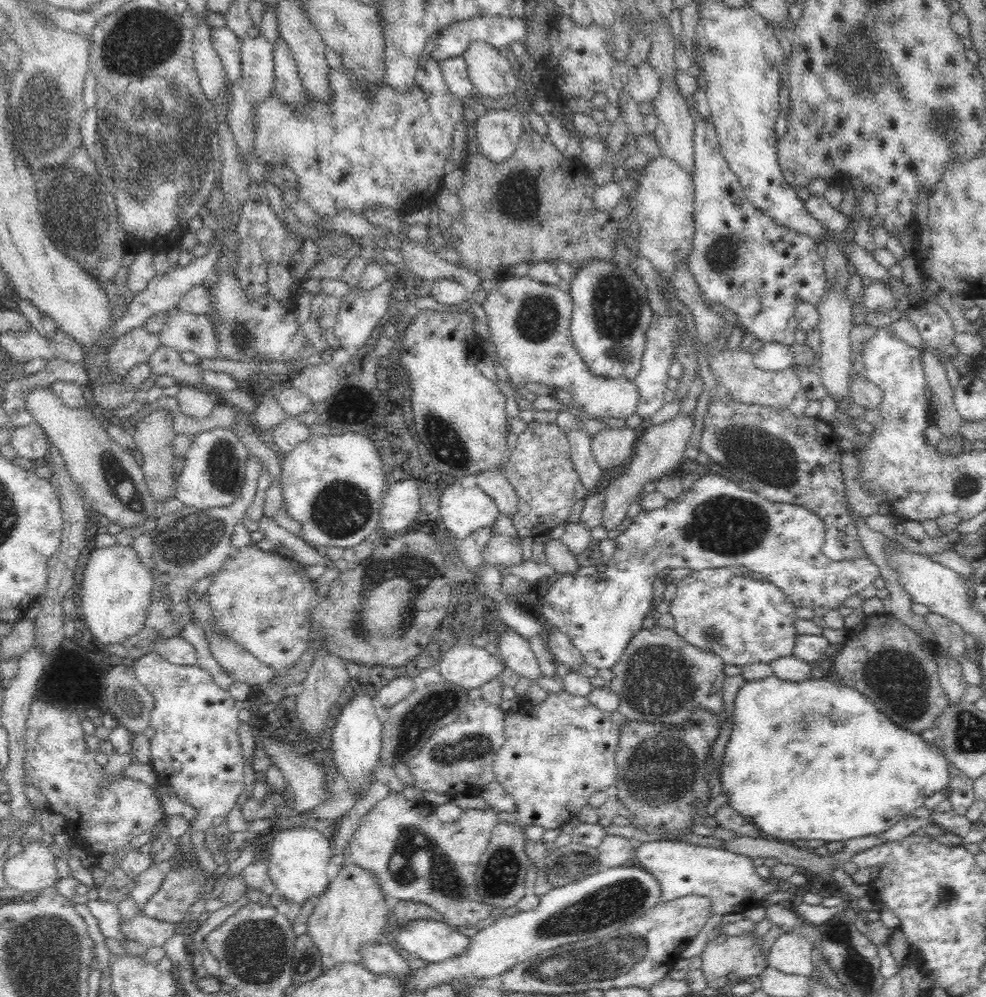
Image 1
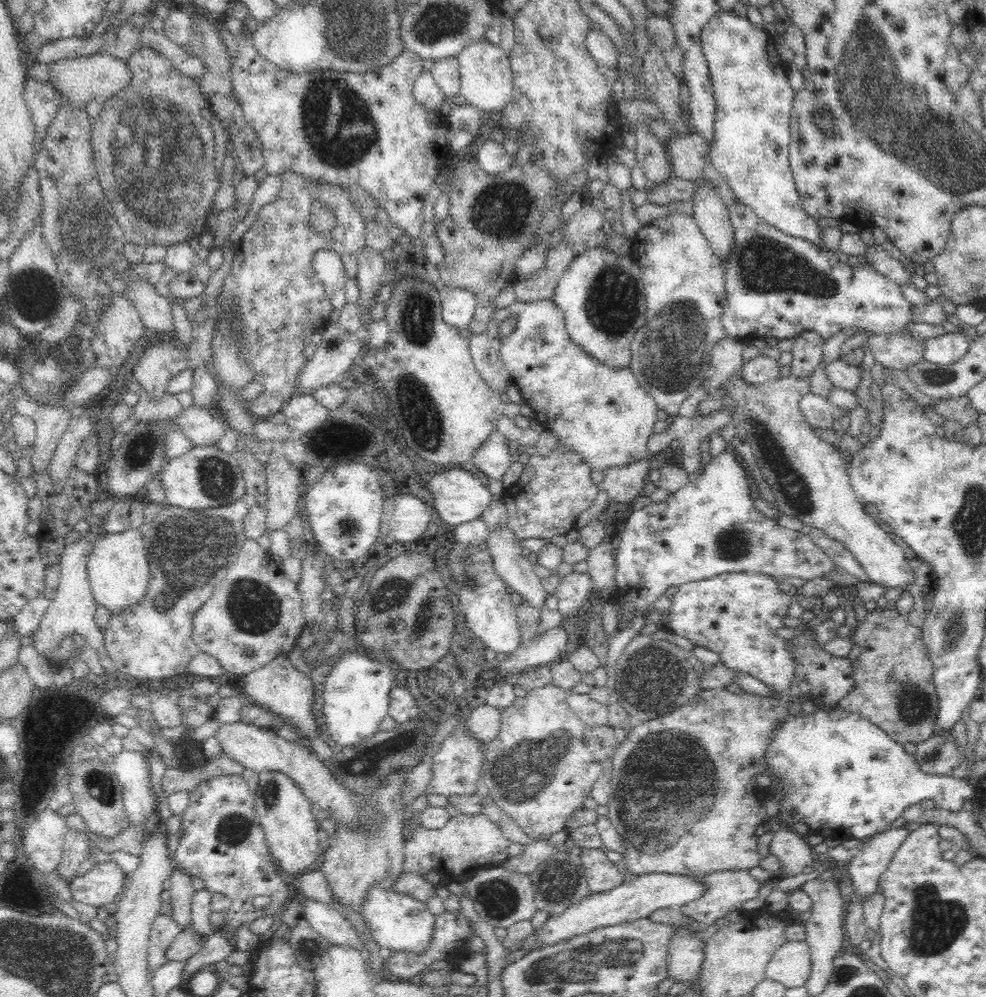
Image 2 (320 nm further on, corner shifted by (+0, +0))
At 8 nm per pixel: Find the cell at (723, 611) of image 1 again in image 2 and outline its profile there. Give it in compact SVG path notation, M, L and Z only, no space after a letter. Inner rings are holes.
M756 572L720 573L712 578L681 584L677 588L671 598L671 607L666 610L669 622L667 629L687 638L695 646L716 652L730 671L754 676L772 693L789 694L794 681L794 659L786 641L776 635L776 630L783 626L782 621L787 617L792 599L792 596L780 590L778 581L771 576Z

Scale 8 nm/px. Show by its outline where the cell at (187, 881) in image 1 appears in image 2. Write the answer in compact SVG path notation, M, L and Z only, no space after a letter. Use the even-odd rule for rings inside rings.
M160 915L158 920L153 921L147 947L146 964L146 973L148 973L150 980L154 973L168 962L167 952L180 934L182 934L180 925L168 916Z

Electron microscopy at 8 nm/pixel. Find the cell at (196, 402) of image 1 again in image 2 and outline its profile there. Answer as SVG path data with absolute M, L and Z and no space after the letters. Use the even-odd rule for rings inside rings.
M186 408L180 414L180 430L192 448L219 447L220 439L228 430L219 415L204 409Z

